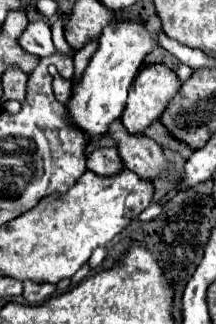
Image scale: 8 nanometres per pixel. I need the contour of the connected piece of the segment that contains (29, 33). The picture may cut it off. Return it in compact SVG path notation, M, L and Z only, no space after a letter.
M44 20L30 22L24 30L24 34L20 36L20 44L26 52L36 54L40 58L54 54L54 44L52 44L52 34L50 34L48 22L44 22Z

